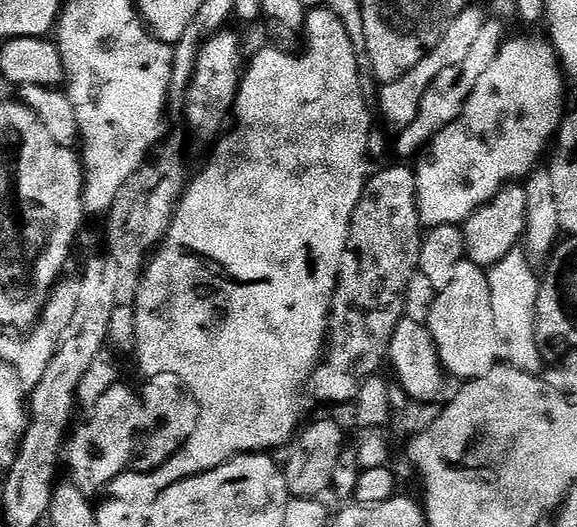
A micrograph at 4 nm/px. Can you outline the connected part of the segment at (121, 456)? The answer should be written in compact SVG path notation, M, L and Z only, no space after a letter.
M125 383L114 384L88 412L87 420L69 437L64 448L64 464L70 467L69 479L88 497L105 493L112 481L131 467L136 456L134 443L138 440L138 431L148 424L146 408L137 391L125 388Z

